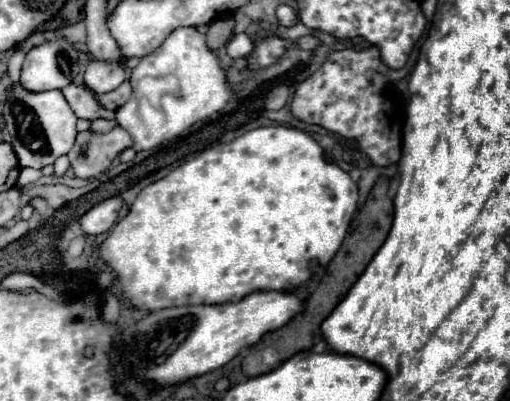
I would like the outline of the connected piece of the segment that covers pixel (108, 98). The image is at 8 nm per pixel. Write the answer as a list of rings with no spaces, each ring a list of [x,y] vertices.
[[[124,81],[118,89],[108,91],[108,93],[104,93],[104,95],[96,95],[96,93],[94,93],[94,97],[96,97],[96,101],[98,101],[104,109],[112,109],[112,111],[116,111],[118,107],[122,107],[122,105],[128,101],[130,93],[132,93],[130,83]]]

